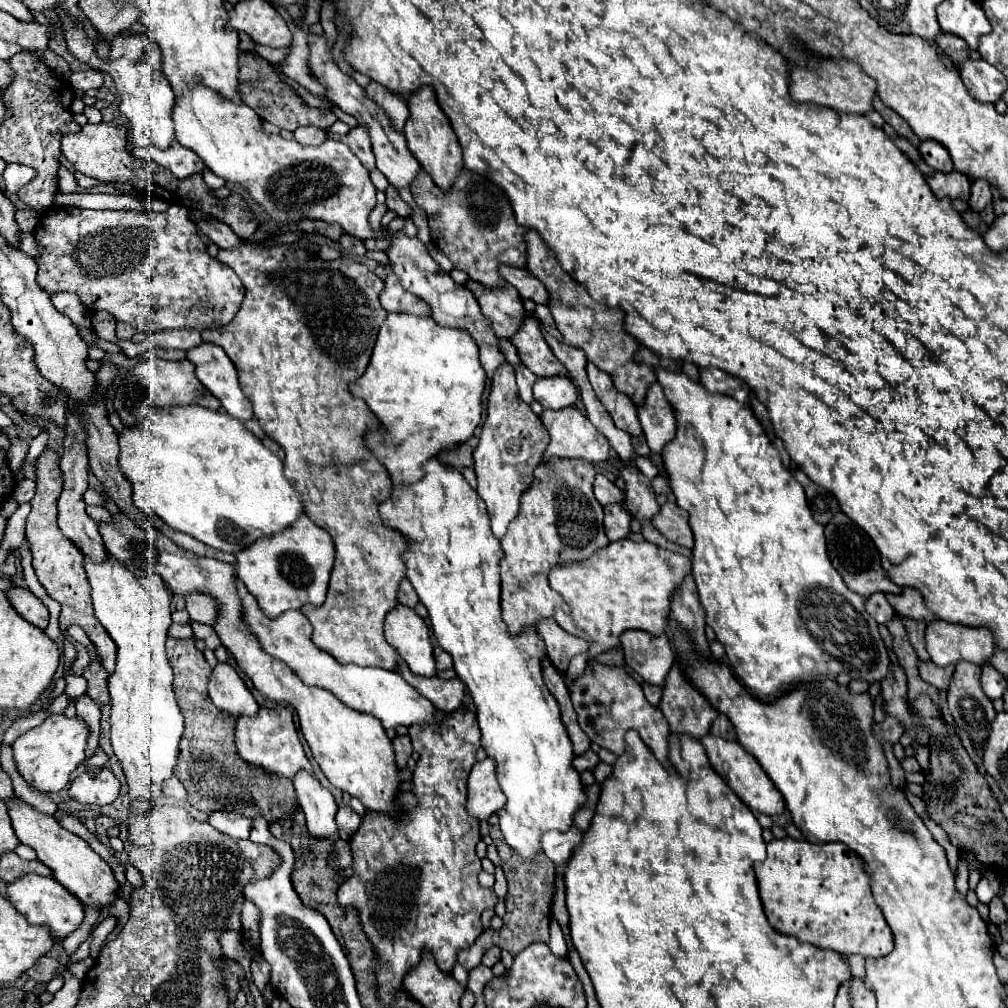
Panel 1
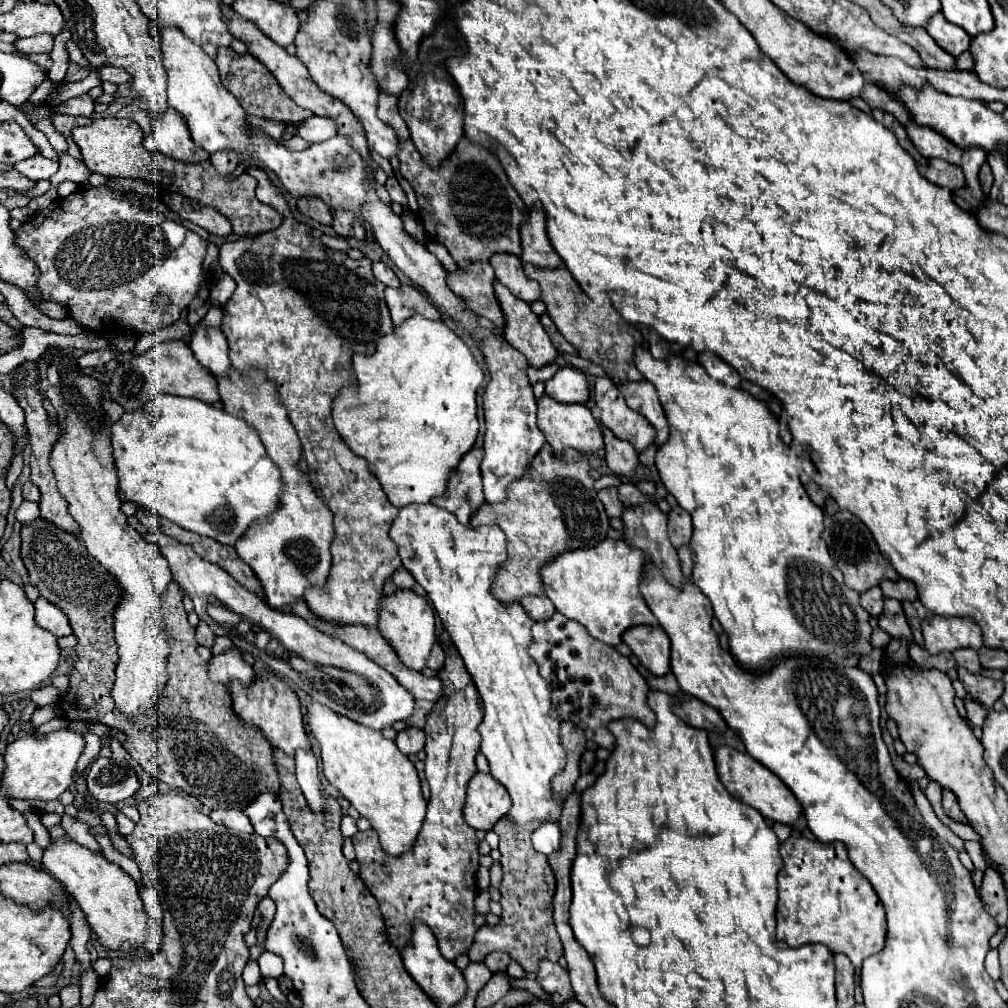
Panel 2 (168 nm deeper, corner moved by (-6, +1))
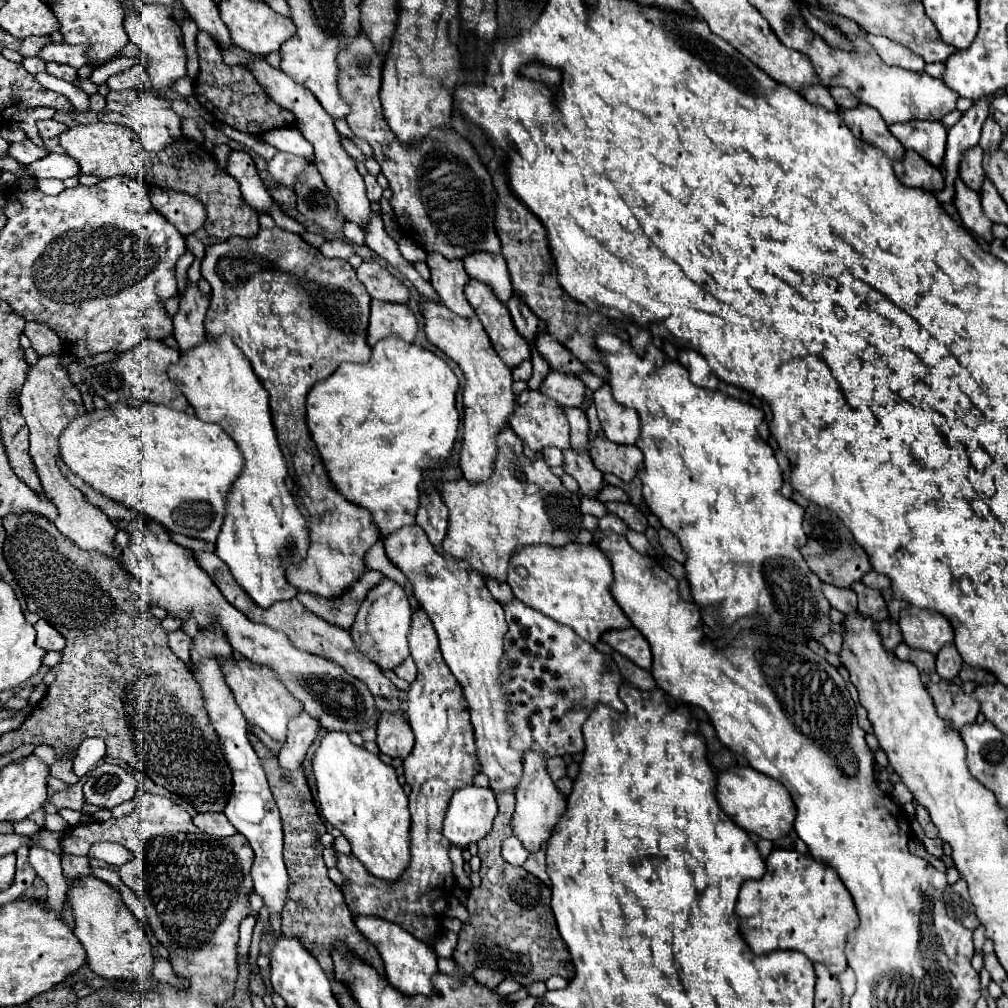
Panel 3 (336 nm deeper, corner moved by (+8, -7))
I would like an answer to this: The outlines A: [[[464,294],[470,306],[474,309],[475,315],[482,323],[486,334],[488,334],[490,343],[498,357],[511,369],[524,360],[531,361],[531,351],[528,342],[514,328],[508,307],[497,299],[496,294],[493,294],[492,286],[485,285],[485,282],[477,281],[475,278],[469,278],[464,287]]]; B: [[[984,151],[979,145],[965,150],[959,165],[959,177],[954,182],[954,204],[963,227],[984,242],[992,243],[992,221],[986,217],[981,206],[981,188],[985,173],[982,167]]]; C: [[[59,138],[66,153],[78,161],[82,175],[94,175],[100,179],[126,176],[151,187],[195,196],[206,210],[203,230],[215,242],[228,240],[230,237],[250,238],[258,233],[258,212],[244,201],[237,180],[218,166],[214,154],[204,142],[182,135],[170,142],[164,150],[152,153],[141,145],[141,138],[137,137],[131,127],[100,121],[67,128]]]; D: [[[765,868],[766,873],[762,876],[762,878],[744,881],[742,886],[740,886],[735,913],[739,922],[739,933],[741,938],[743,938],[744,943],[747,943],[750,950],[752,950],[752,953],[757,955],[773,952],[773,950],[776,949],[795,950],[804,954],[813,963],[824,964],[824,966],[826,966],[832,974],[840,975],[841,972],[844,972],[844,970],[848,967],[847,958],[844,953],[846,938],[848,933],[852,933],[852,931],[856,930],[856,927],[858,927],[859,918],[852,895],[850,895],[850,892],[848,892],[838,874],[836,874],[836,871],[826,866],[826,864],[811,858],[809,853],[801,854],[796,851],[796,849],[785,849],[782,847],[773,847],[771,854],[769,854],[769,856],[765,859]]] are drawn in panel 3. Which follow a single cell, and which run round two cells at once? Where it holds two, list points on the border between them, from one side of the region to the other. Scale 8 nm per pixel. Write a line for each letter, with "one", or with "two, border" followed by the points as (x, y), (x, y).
A: one
B: two, border (959, 176), (969, 187), (980, 193)
C: one
D: one

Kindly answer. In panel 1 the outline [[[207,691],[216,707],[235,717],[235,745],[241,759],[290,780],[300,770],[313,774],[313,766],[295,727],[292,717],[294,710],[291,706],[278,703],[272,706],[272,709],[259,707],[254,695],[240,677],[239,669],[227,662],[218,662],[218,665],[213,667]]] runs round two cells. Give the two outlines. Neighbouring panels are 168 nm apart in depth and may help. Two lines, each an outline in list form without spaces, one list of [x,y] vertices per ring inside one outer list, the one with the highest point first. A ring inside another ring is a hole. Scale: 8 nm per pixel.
[[[218,662],[218,665],[213,667],[207,691],[216,707],[234,717],[253,716],[259,709],[254,695],[240,677],[239,669],[227,662]]]
[[[278,703],[272,706],[272,709],[259,707],[256,715],[253,716],[235,717],[235,745],[240,758],[290,780],[300,770],[313,774],[313,766],[308,760],[295,727],[293,711],[291,706]]]

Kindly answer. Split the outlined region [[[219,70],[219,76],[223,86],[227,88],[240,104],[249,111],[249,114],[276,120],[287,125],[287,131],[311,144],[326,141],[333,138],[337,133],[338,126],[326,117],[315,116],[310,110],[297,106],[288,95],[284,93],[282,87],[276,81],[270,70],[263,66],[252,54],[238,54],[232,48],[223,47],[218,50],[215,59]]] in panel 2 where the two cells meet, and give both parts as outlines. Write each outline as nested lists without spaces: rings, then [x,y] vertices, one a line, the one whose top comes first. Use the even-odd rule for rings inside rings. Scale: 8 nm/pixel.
[[[223,47],[223,49],[218,50],[215,62],[223,86],[234,94],[234,97],[240,101],[240,104],[246,111],[249,111],[249,114],[294,126],[302,124],[302,122],[314,116],[314,113],[311,113],[310,110],[297,106],[284,93],[284,90],[282,90],[282,87],[270,70],[267,70],[266,66],[263,66],[262,62],[257,60],[252,54],[238,54],[232,48]]]
[[[311,116],[299,125],[287,125],[287,131],[311,144],[326,141],[337,133],[338,126],[326,117]]]

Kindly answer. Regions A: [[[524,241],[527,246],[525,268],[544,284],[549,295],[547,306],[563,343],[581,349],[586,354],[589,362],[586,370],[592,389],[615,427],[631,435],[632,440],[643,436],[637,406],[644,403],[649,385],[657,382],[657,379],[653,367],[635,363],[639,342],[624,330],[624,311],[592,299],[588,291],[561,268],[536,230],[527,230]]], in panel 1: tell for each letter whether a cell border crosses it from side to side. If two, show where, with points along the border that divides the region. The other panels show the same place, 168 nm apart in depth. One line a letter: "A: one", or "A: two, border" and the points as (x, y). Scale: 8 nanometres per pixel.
A: two, border (589, 363), (591, 362), (605, 372), (611, 379), (612, 384), (637, 405)

